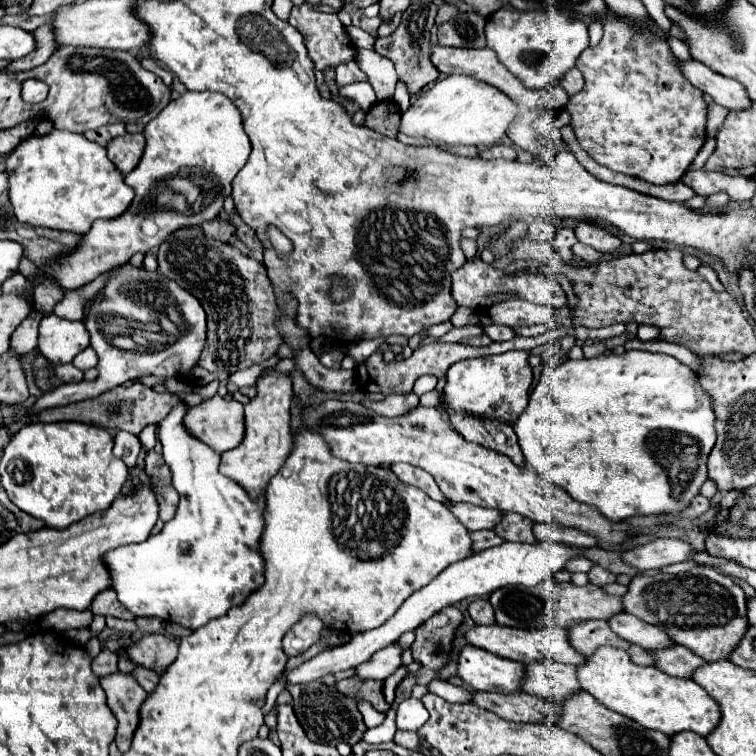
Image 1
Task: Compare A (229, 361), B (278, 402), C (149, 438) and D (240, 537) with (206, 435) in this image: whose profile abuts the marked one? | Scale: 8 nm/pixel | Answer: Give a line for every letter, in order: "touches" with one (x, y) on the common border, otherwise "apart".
A: apart
B: touches (243, 432)
C: apart
D: touches (195, 437)

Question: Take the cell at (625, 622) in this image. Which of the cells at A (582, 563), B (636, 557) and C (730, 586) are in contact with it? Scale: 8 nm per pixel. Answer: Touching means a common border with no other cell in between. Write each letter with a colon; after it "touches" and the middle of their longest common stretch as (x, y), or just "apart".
A: apart
B: apart
C: touches (650, 623)

